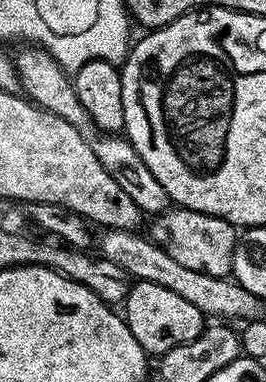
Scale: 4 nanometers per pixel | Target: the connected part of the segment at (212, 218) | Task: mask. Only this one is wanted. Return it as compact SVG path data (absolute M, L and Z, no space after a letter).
M171 206L161 215L153 216L154 223L148 230L154 244L164 249L180 265L196 269L196 273L208 273L212 277L227 278L232 269L232 257L238 244L239 232L234 224L215 215L205 215L199 211L190 211L186 207Z

